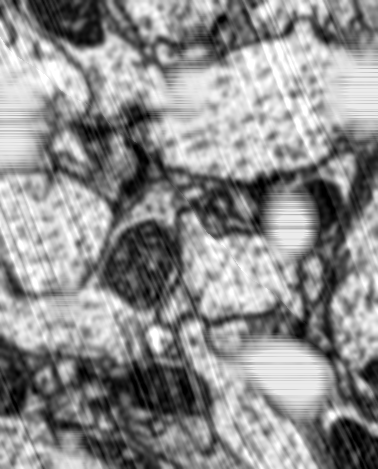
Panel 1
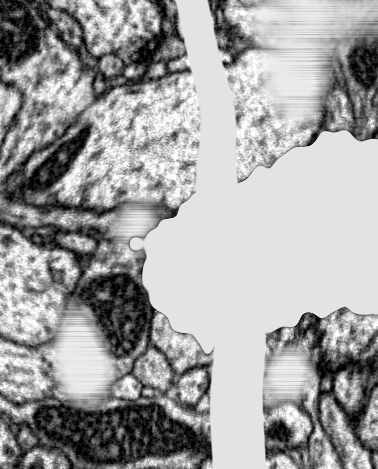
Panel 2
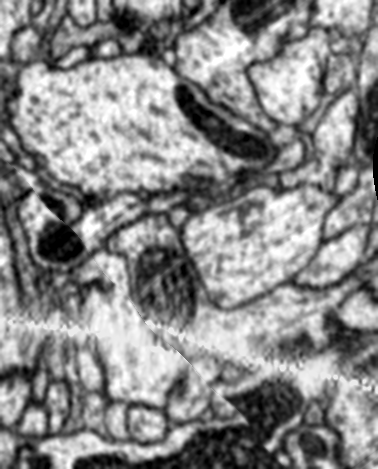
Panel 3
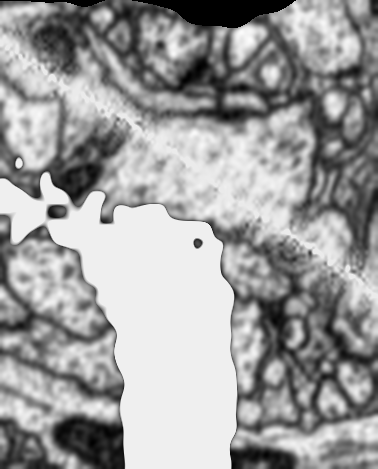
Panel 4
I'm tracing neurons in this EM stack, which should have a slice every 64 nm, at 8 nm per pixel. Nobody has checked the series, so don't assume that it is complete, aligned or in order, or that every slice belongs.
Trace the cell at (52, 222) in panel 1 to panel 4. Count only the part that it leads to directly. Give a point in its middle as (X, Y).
(72, 276)

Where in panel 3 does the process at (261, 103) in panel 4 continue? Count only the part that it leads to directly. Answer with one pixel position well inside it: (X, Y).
(107, 48)

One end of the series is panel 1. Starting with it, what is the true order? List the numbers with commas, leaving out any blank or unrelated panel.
1, 2, 3, 4

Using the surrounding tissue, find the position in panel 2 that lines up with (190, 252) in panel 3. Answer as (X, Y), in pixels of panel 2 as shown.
(74, 288)

